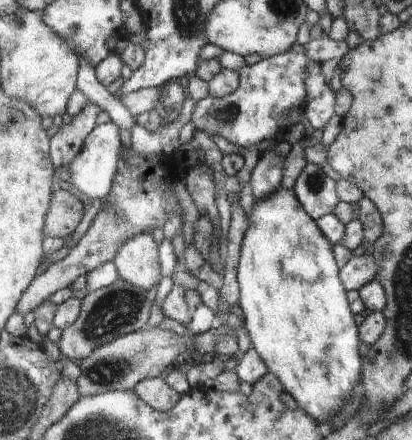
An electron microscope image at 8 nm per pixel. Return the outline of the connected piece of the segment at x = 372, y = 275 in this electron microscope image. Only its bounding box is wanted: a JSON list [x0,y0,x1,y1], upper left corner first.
[339,252,378,292]

